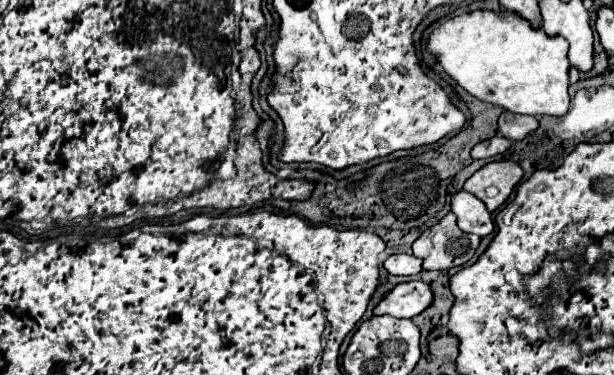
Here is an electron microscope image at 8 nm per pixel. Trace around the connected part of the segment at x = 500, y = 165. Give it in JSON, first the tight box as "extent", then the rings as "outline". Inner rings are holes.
{"extent":[465,160,523,212],"outline":[[[501,160],[501,162],[491,162],[487,166],[483,166],[479,172],[475,172],[467,182],[465,182],[465,190],[475,194],[477,198],[481,198],[487,208],[491,212],[499,210],[507,198],[511,196],[513,188],[519,184],[519,180],[523,178],[523,168],[517,162],[511,160]],[[489,186],[499,188],[499,194],[495,198],[489,198],[485,194],[485,190]]]}

